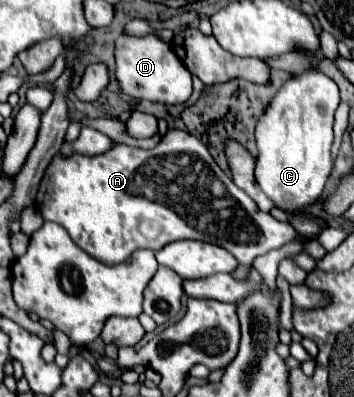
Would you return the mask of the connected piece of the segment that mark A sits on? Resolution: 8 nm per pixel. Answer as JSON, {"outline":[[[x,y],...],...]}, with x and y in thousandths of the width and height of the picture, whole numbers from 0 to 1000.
{"outline":[[[477,325],[444,370],[410,380],[331,365],[302,385],[263,395],[229,385],[178,395],[178,385],[161,385],[138,411],[138,426],[127,426],[99,521],[127,557],[184,572],[218,622],[308,668],[353,657],[387,627],[444,632],[483,607],[556,602],[641,627],[681,668],[709,673],[715,652],[732,642],[828,607],[873,607],[873,597],[850,592],[816,557],[782,557],[766,537],[732,531],[720,506],[619,426],[585,370],[551,340],[511,325]]]}

